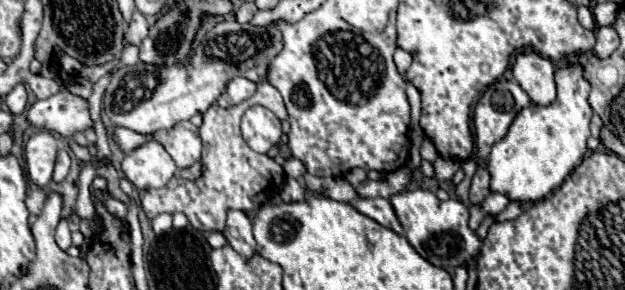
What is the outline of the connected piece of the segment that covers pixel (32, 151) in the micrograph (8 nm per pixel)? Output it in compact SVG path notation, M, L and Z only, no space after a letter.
M46 131L32 135L30 141L26 143L24 155L26 155L28 177L38 187L46 187L52 181L56 151L58 151L58 139Z

